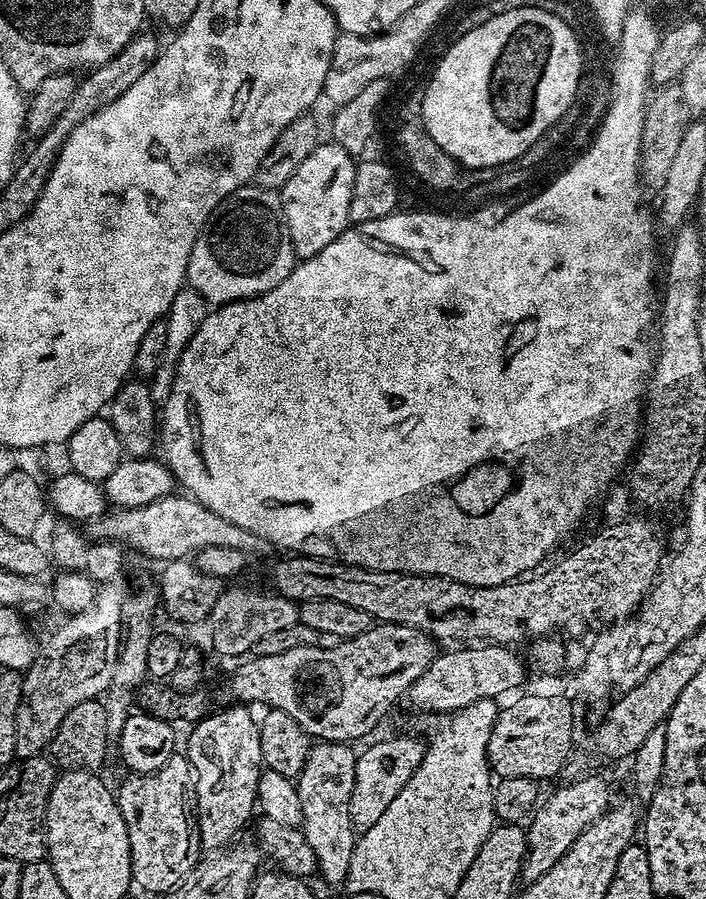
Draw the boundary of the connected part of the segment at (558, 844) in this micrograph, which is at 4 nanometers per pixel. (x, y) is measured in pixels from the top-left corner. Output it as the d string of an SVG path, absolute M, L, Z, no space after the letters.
M584 776L573 784L554 789L547 796L548 793L539 801L526 824L528 853L524 855L522 876L528 882L542 878L542 874L546 874L546 870L550 870L550 866L554 866L554 862L574 846L578 834L582 834L586 826L593 824L610 807L608 784L600 776Z

